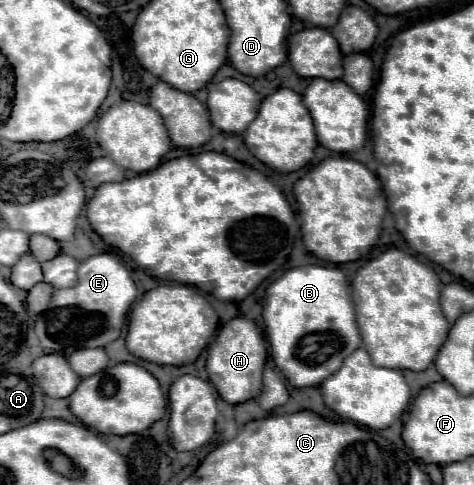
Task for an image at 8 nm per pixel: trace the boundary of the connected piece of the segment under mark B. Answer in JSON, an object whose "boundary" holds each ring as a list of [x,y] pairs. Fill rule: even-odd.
{"boundary":[[[304,265],[286,271],[268,287],[262,317],[272,359],[294,387],[320,385],[362,343],[346,277],[332,265]]]}

